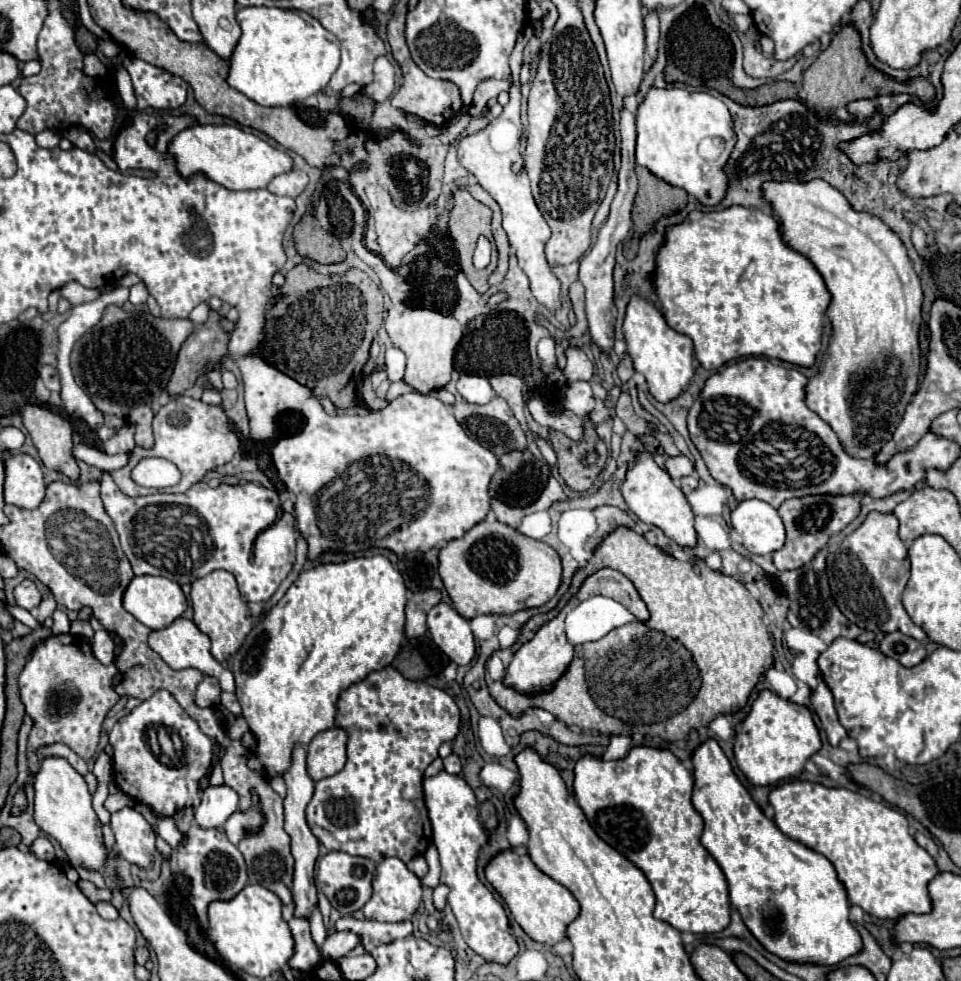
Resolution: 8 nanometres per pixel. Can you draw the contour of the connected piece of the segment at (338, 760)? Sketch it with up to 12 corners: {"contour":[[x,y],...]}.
{"contour":[[320,732],[308,744],[308,776],[318,782],[346,764],[346,732]]}

